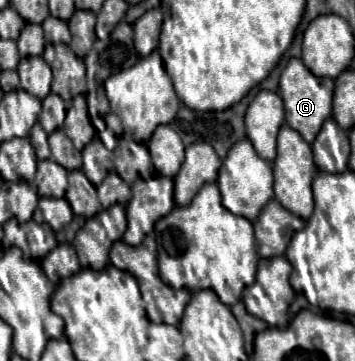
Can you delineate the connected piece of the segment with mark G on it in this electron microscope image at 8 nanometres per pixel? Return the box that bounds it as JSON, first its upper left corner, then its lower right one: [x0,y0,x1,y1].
[279,59,333,143]

